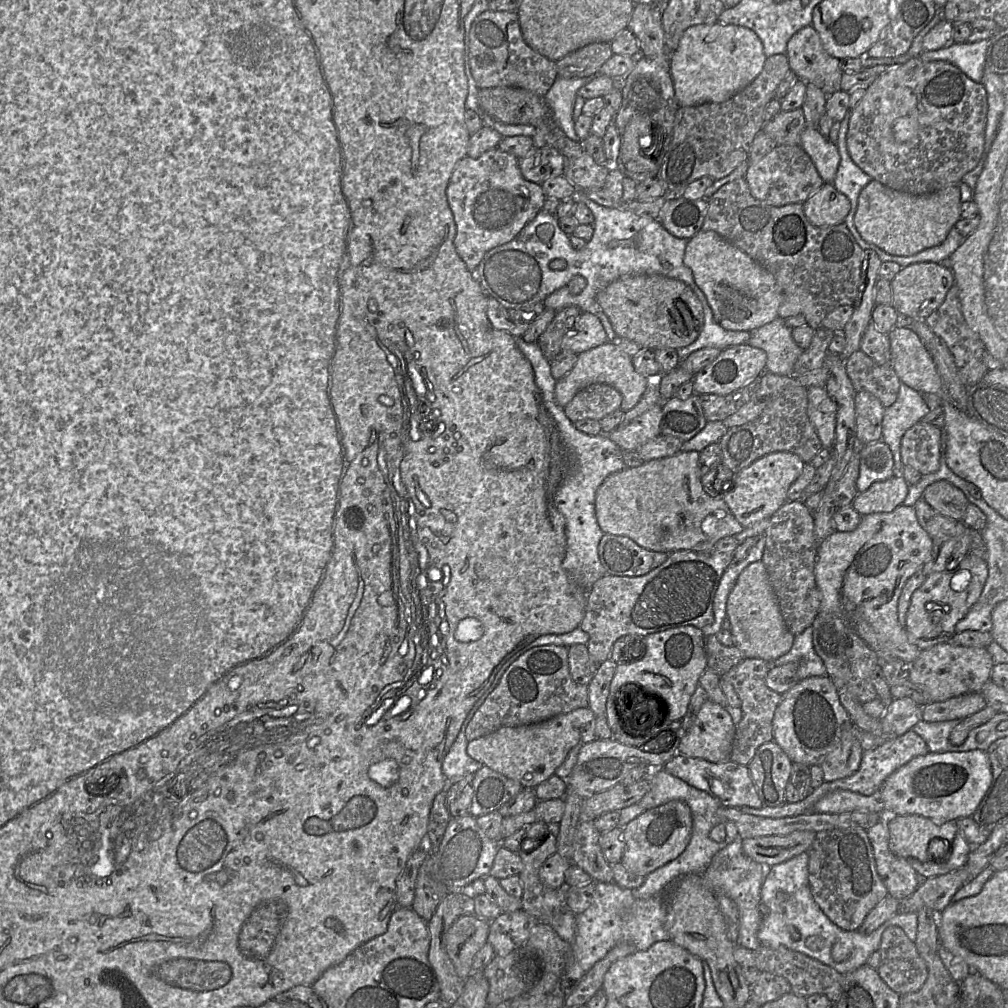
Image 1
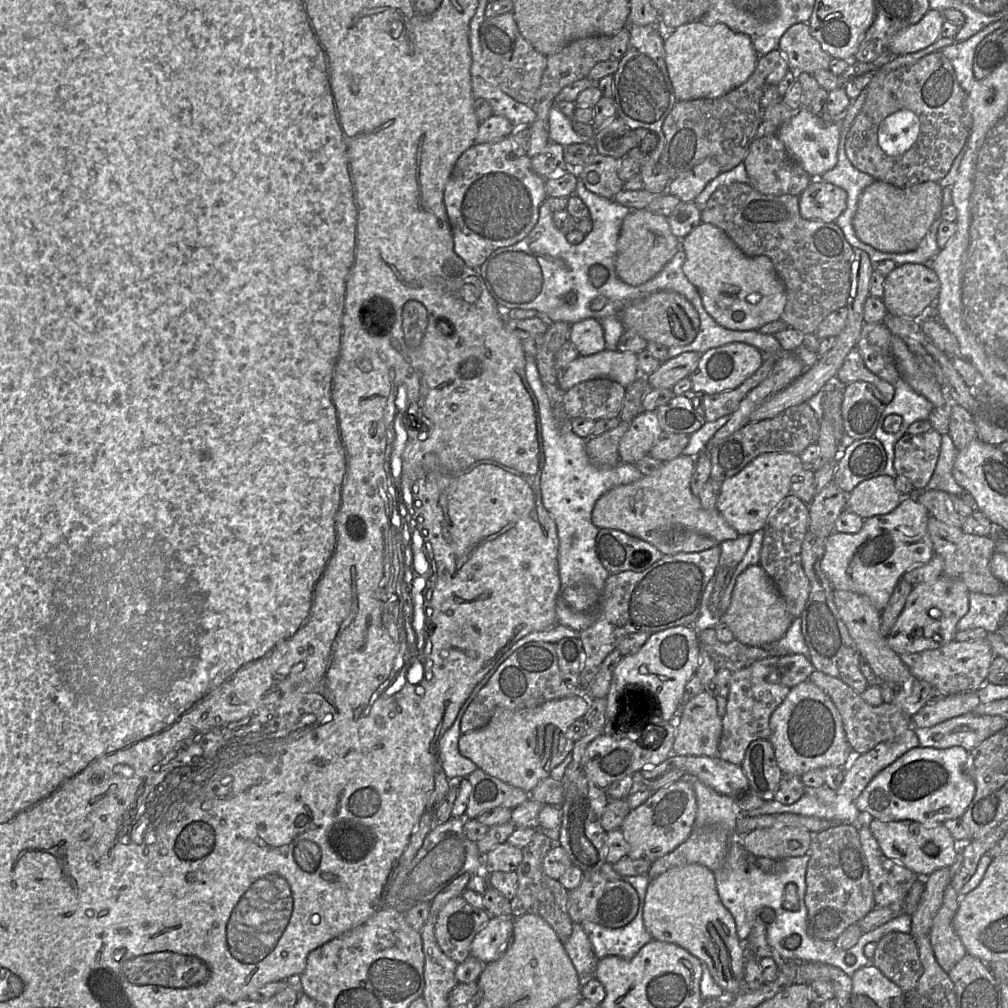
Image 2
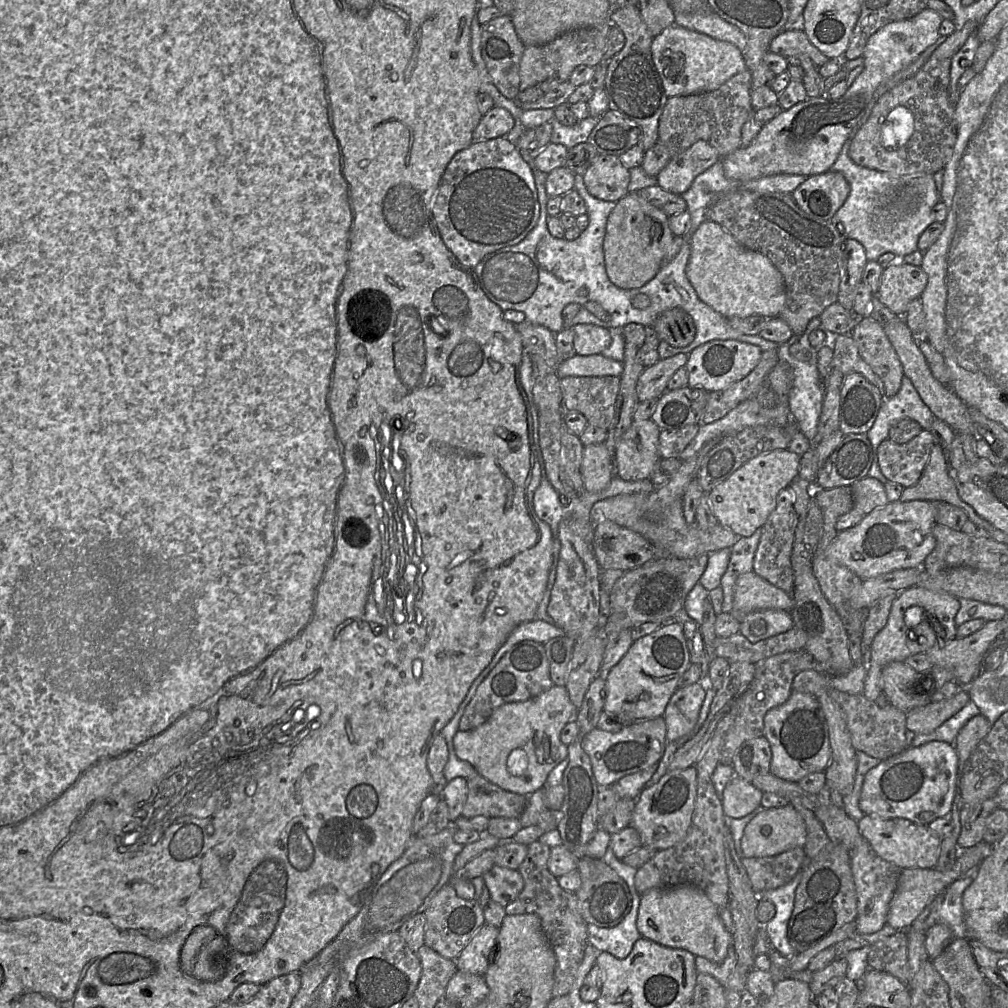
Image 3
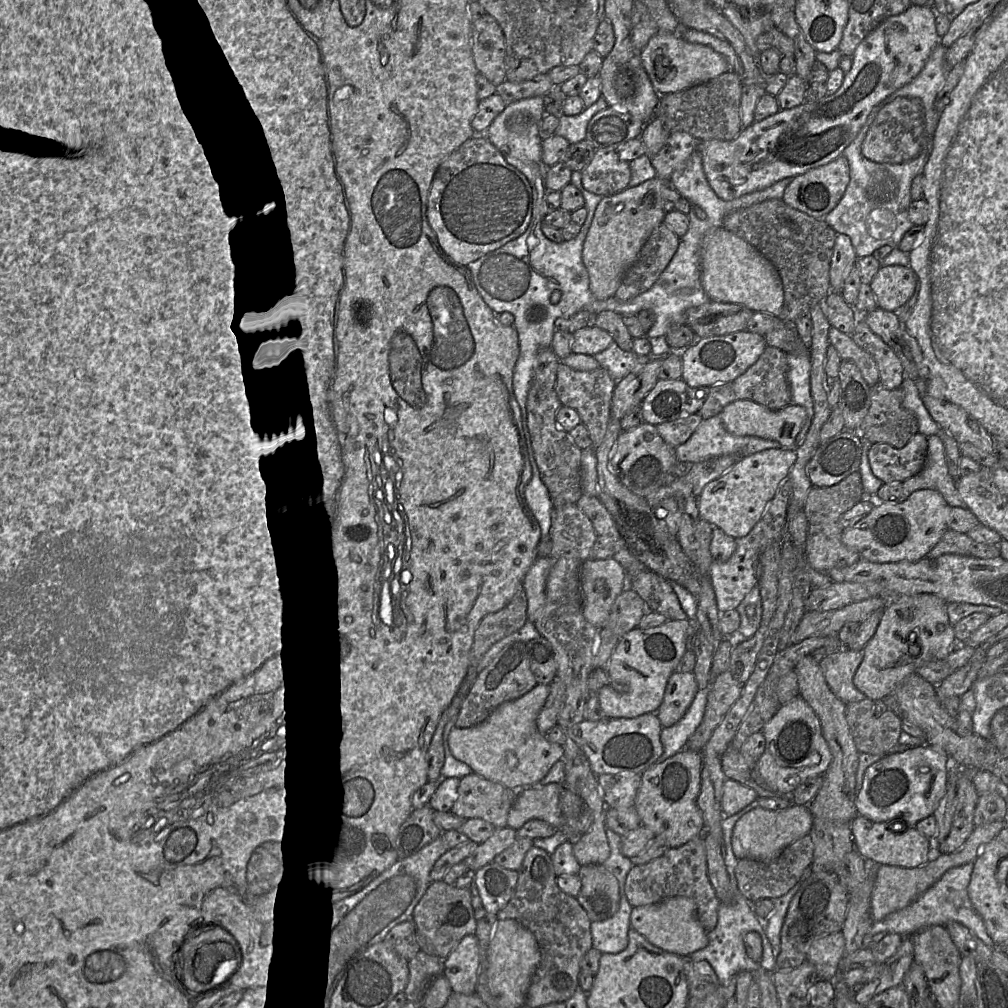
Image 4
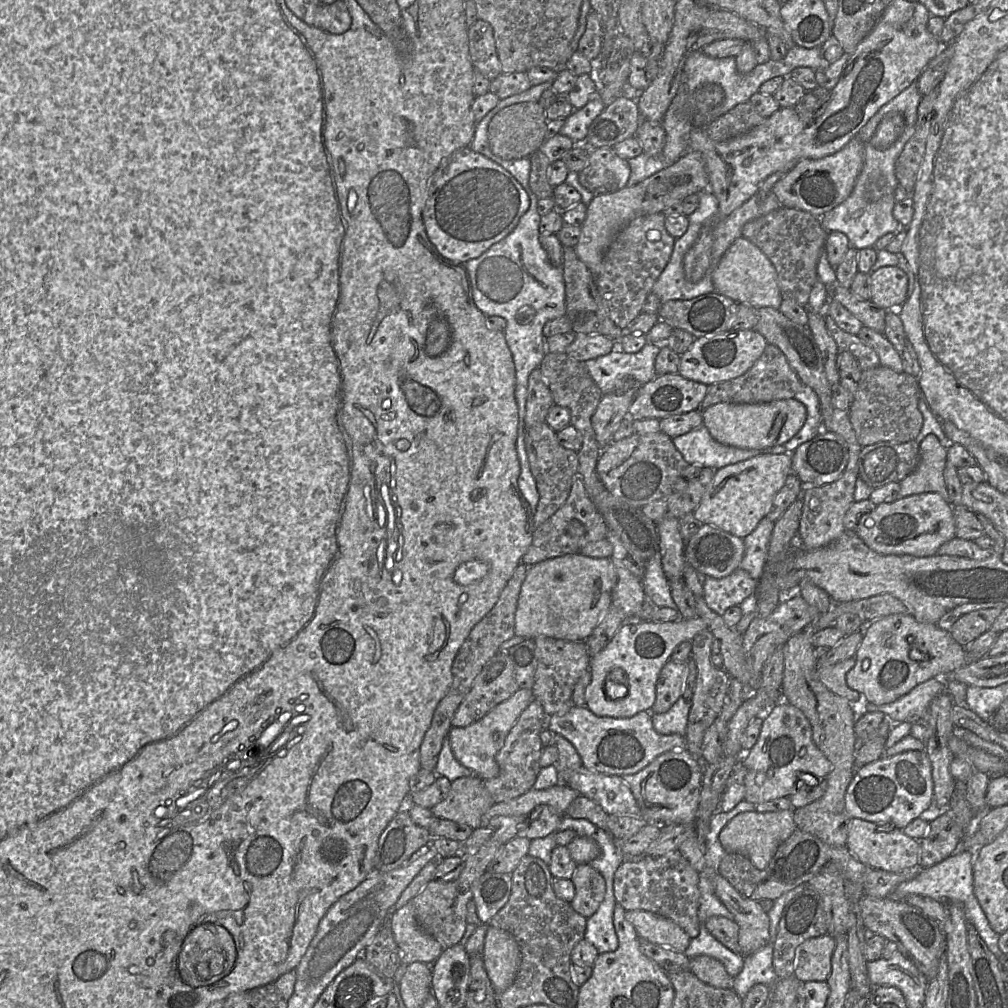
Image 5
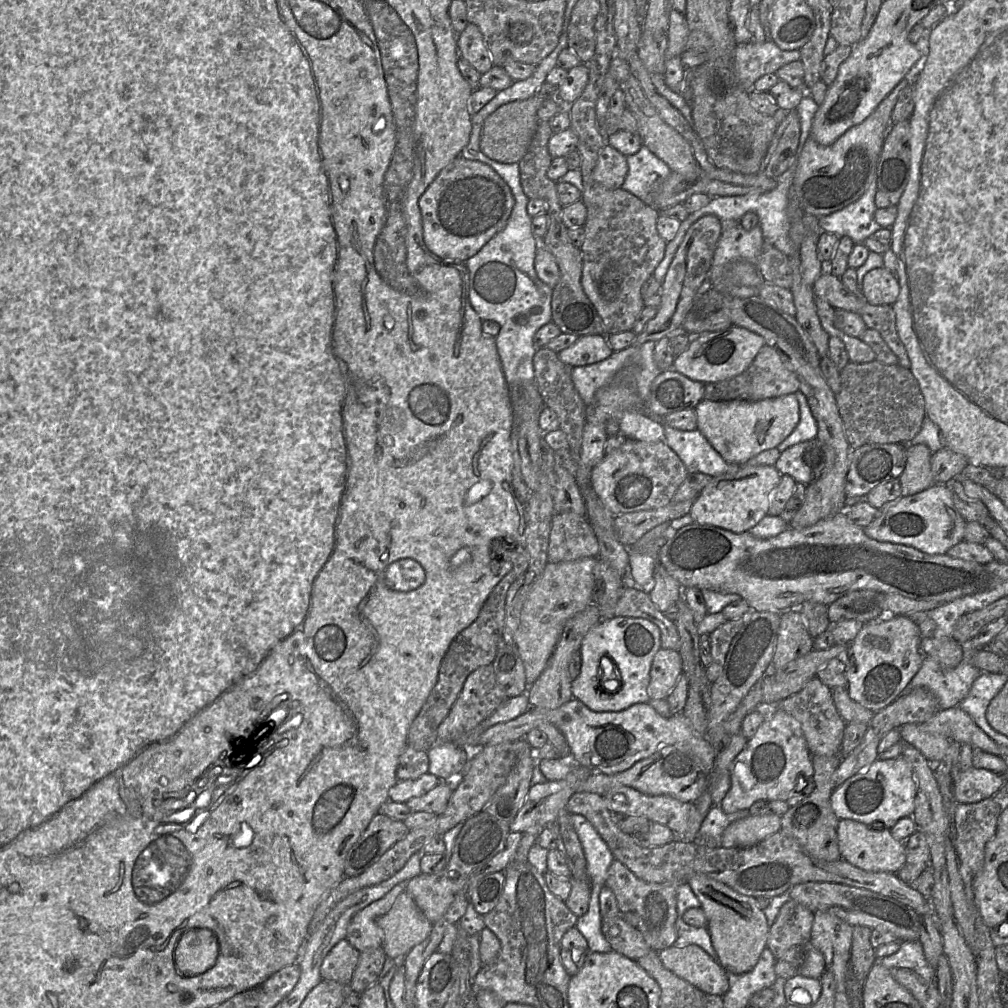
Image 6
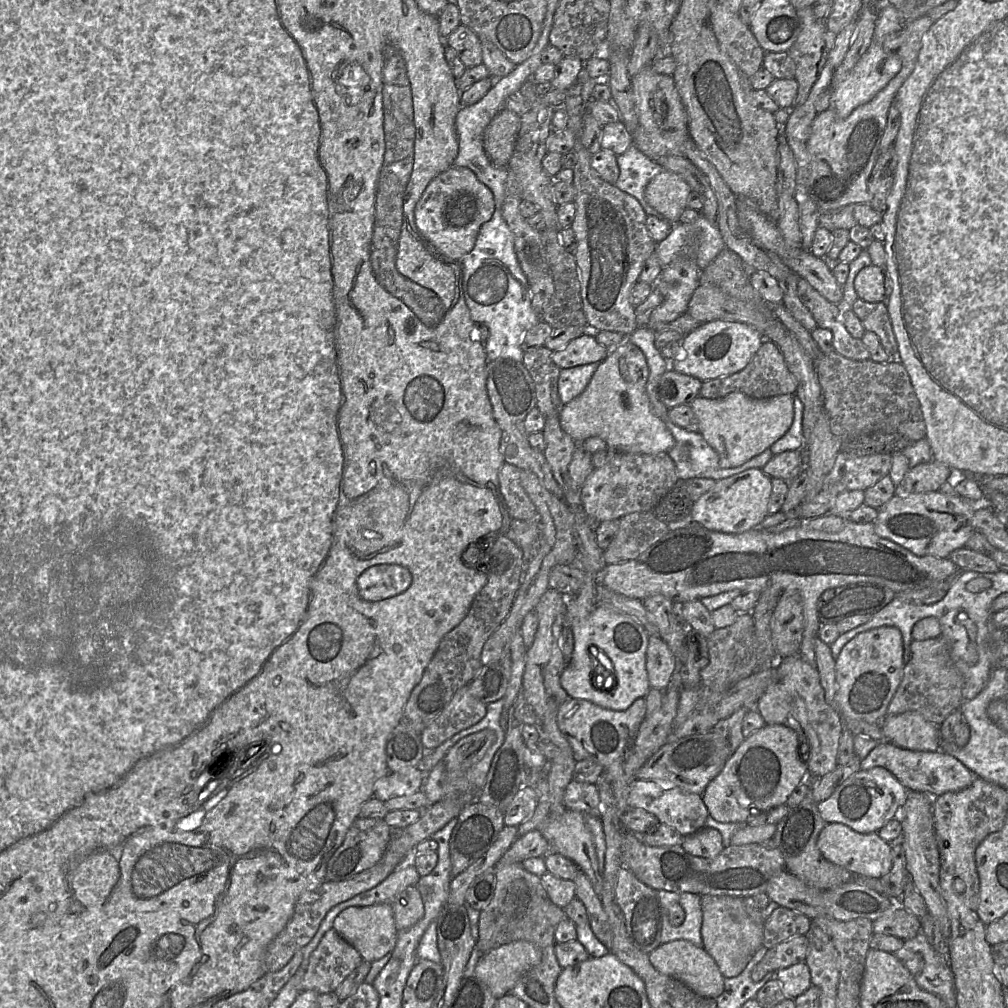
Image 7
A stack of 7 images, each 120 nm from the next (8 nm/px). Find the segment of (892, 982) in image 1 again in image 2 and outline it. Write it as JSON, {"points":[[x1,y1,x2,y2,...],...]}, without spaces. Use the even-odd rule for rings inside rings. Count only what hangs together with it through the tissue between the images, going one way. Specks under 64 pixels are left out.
{"points":[[890,932,876,944,871,963,905,993,923,973,915,939,908,933]]}

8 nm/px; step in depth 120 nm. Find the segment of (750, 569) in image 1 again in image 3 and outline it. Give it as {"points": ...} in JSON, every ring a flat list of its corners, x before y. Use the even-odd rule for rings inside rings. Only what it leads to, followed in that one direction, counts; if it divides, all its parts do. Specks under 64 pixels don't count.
{"points":[[750,571,737,578,729,613,739,620,755,611,775,609,791,612,793,607,792,596]]}

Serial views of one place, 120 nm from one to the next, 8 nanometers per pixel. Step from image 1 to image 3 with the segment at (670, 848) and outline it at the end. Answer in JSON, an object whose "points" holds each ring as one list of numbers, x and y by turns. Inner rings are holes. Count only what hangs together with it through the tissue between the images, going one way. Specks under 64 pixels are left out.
{"points":[[695,766,667,771,660,780,645,787,636,799,630,826,640,835,641,845,656,851,680,842,691,824,696,798,697,770]]}

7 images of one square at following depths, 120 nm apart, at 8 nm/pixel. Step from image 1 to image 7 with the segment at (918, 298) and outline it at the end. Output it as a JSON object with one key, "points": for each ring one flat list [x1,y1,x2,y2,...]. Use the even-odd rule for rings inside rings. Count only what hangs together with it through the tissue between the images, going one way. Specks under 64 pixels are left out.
{"points":[[871,264,858,272,854,288,859,299,866,302,887,303,892,291,892,282,884,268]]}

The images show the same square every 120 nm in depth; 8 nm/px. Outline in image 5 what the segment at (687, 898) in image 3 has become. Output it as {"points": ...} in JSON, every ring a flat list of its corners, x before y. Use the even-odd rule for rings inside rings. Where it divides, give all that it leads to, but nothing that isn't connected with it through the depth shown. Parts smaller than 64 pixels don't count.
{"points":[[627,910,625,915,638,936,649,942,678,952,689,946,689,935,670,919,644,910]]}

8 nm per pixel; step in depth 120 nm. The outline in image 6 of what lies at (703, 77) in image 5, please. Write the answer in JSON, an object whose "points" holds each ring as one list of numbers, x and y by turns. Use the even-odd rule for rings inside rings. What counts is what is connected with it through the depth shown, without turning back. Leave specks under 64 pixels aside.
{"points":[[771,40,761,43,747,42,734,48,731,67,735,82,741,88,751,91,760,77,776,73,782,66,800,61,799,50,782,50]]}

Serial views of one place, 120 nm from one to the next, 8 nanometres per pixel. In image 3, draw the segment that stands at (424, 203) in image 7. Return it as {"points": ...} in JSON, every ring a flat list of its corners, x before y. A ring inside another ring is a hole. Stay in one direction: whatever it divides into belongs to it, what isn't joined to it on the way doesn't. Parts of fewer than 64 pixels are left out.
{"points":[[506,136,496,137,489,140,473,141,467,148,458,151,448,163,440,179,438,188,432,201,432,214,441,238,446,247,453,253,459,262,468,268,474,268,484,256,507,246,513,246,521,242,535,227,540,214,540,204,537,198,537,189,534,179,533,164,529,164,521,155,515,144]]}

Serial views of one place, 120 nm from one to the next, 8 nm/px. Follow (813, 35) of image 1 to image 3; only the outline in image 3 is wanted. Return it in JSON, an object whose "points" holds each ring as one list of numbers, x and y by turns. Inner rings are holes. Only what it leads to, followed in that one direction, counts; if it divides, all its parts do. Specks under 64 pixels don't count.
{"points":[[801,27,781,31,771,40,769,51,785,58,803,53,808,55,817,67,823,66,829,60,809,41]]}

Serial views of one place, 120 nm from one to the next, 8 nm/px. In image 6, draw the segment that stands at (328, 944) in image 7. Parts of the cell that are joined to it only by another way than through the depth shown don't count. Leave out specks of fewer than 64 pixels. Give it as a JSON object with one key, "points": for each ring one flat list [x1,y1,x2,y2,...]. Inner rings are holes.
{"points":[[346,939,340,940,329,951,321,964,322,979,349,985,358,964,360,953]]}

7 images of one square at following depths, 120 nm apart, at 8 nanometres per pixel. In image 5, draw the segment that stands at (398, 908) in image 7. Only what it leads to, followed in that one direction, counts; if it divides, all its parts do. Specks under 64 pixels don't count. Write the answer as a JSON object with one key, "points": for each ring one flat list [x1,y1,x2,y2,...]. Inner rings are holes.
{"points":[[412,900,392,913,388,925,398,945,402,965,408,965,413,962,433,964,443,951,441,944,419,925,414,914]]}

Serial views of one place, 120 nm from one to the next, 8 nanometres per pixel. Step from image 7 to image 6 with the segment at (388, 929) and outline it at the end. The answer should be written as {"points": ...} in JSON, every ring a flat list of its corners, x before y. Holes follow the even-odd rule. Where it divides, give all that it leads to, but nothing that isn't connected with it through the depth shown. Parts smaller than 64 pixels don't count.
{"points":[[406,883,397,884,381,899,352,917,347,927,346,940,358,951,363,952,369,948,382,946,385,934,378,920,390,911,399,894,406,890]]}

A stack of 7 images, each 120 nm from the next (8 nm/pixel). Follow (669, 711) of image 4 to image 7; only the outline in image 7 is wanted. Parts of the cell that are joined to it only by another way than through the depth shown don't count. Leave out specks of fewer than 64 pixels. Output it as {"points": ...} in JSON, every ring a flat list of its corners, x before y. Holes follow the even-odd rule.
{"points":[[650,636,646,651,646,671,649,685,665,691,675,669,675,658,667,644,657,636]]}

